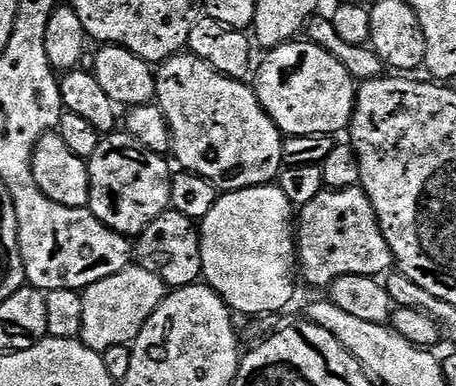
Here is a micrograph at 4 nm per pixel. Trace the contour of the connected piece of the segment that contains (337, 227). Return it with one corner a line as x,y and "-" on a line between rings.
360,187
352,189
329,189
321,192
321,201
317,205
309,205
305,209
305,225
301,229
301,249
305,253
305,265
308,265
304,273
304,280
314,281
322,287
328,286
337,277
355,275
356,277
380,278
380,273
385,273
394,268
393,252
389,244
383,239
383,233
377,223
377,216
369,196

